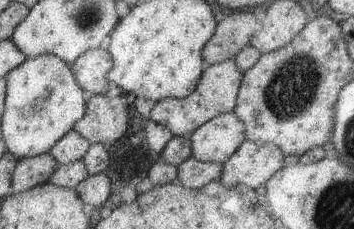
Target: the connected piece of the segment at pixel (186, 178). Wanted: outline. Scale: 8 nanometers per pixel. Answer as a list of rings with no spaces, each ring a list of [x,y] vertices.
[[[190,156],[178,164],[176,169],[179,183],[188,189],[198,189],[208,182],[220,180],[222,164],[204,163]]]

